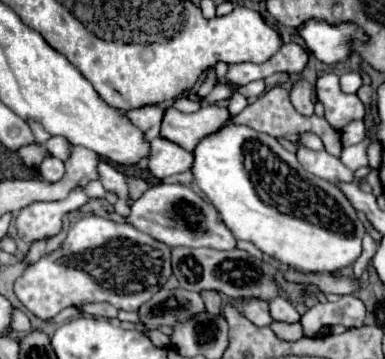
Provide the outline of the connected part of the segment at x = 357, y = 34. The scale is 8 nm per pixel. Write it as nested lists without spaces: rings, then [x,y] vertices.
[[[310,20],[298,32],[306,40],[308,50],[324,64],[334,64],[334,62],[346,60],[352,54],[352,50],[350,50],[352,38],[366,40],[362,30],[356,28],[354,24],[330,26],[326,22]]]

